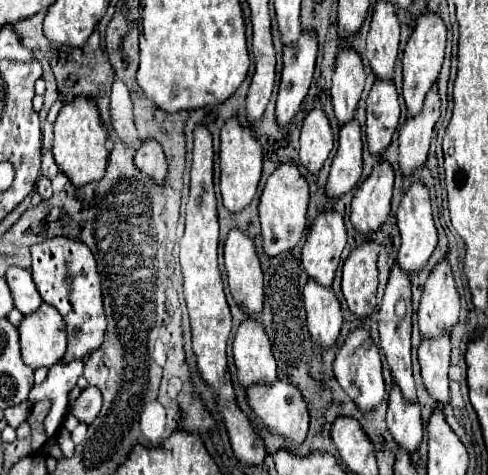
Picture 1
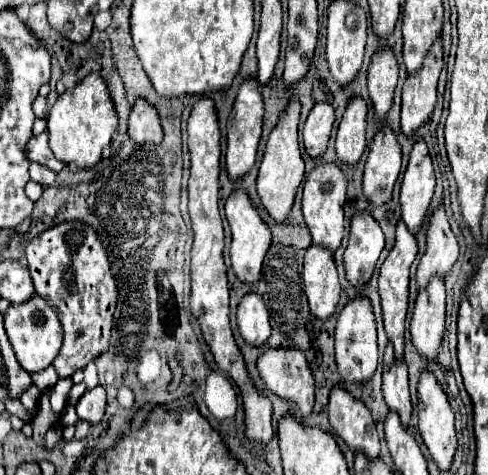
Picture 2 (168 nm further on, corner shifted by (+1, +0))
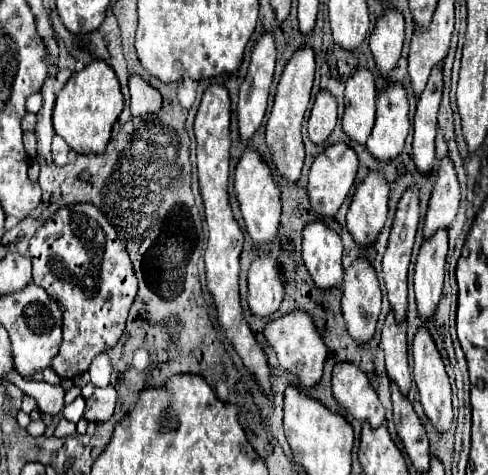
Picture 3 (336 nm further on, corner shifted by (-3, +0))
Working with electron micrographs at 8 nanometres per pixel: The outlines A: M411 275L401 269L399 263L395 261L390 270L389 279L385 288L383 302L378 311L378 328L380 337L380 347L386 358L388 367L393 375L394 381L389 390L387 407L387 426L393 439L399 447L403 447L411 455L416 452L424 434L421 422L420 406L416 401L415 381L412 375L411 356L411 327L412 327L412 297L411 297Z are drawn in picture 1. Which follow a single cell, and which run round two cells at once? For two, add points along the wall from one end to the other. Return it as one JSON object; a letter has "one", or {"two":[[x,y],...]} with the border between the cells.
{"A":{"two":[[394,381],[404,397],[408,400],[415,399]]}}

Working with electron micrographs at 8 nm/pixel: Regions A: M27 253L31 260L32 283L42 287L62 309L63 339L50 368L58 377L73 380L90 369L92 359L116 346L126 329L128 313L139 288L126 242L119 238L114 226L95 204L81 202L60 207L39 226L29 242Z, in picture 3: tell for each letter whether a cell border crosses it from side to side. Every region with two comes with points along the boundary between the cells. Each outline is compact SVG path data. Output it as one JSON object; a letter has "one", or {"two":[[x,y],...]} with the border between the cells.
{"A":"one"}

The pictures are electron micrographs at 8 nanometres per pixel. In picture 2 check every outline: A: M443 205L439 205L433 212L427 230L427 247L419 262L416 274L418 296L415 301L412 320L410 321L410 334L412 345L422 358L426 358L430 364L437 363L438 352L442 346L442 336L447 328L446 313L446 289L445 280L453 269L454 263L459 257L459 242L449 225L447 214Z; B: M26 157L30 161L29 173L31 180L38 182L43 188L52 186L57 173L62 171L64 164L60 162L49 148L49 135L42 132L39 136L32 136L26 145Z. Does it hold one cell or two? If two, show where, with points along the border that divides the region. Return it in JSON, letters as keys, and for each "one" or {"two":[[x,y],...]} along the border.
{"A":{"two":[[443,281],[438,276],[435,276],[423,289],[418,291]]},"B":{"two":[[30,162],[33,161],[47,166],[56,173]]}}

